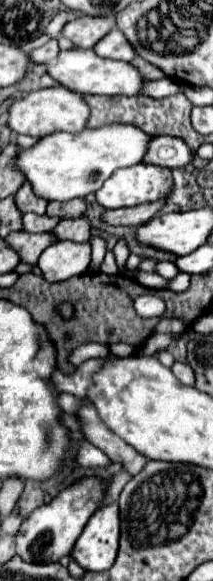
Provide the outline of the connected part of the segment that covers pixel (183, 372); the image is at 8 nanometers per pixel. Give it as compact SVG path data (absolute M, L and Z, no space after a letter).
M174 363L172 365L172 373L180 379L180 383L184 383L188 387L194 385L194 371L186 363Z

